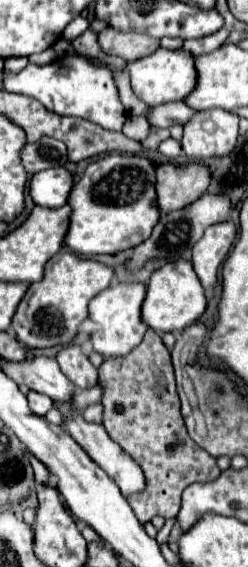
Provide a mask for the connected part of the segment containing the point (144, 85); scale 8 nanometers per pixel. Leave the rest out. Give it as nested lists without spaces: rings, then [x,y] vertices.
[[[161,47],[149,57],[143,57],[141,61],[131,61],[129,73],[131,73],[133,93],[149,107],[163,105],[165,101],[185,101],[185,97],[189,97],[189,93],[193,91],[193,85],[197,85],[195,57],[185,49],[169,51]]]

